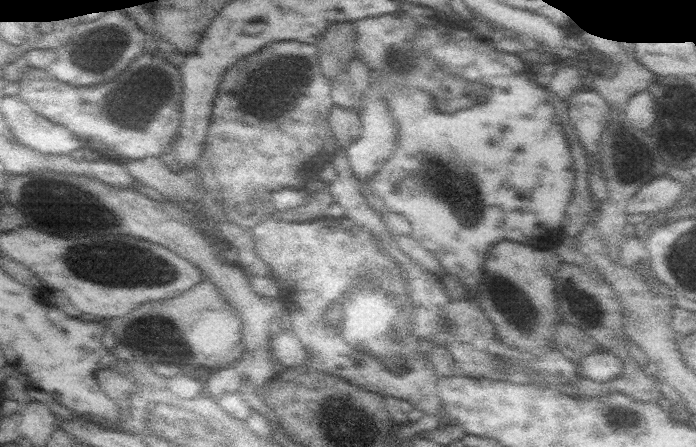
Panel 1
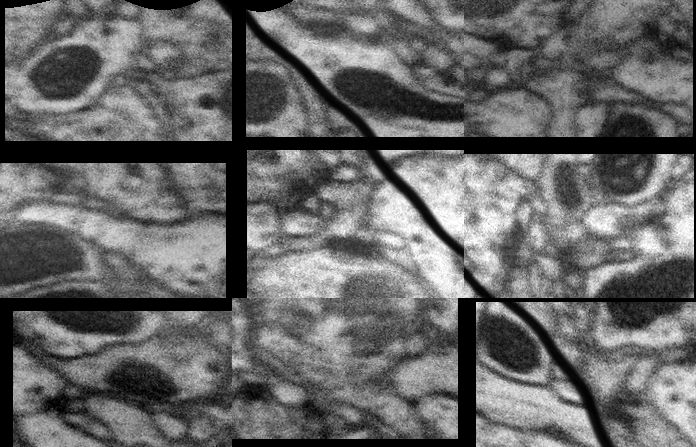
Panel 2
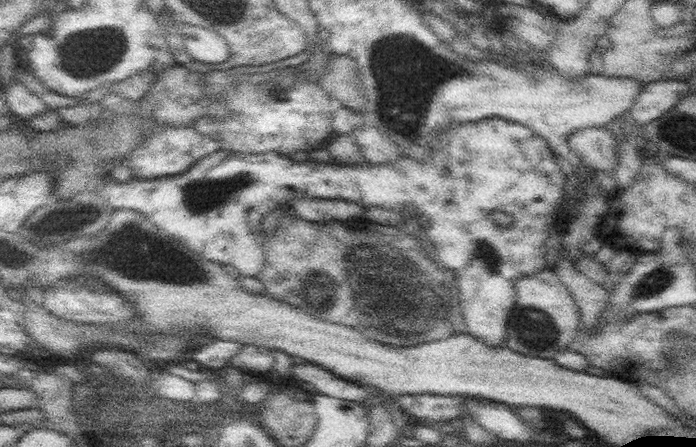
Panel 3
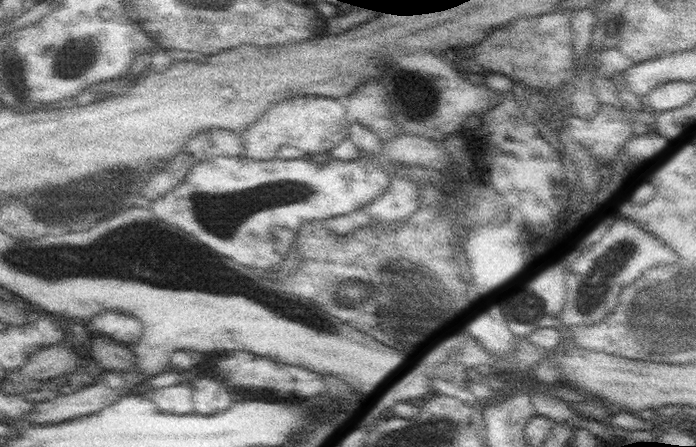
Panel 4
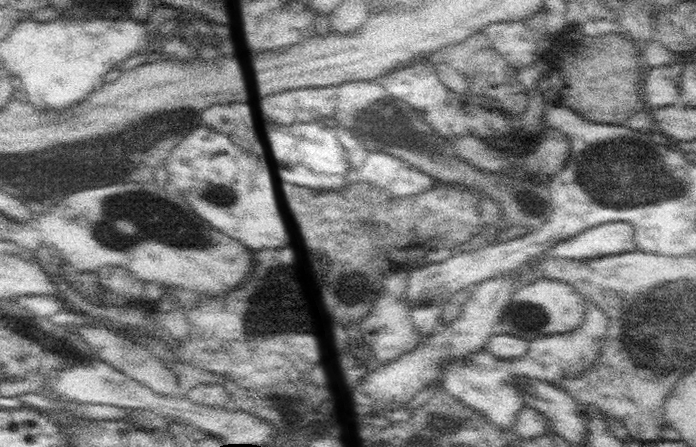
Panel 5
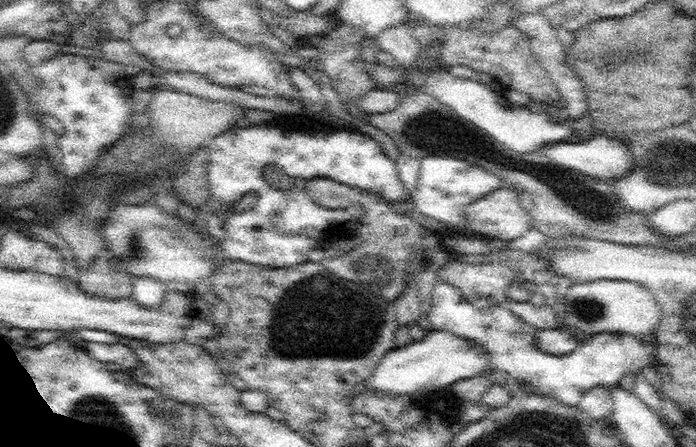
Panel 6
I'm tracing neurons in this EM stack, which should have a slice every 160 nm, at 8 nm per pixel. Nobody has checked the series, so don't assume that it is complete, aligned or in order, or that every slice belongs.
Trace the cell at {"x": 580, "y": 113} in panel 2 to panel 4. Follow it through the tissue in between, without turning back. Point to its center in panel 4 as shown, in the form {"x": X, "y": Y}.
{"x": 673, "y": 95}

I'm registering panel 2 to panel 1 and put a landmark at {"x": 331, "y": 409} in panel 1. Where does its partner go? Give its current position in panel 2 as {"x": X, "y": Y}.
{"x": 299, "y": 420}

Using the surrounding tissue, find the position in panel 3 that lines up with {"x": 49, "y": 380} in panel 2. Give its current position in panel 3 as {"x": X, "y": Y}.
{"x": 58, "y": 341}

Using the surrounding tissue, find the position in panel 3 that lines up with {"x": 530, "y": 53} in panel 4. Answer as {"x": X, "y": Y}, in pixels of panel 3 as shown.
{"x": 515, "y": 39}

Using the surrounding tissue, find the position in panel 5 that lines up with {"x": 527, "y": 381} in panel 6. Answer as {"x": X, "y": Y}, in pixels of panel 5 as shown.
{"x": 457, "y": 385}

